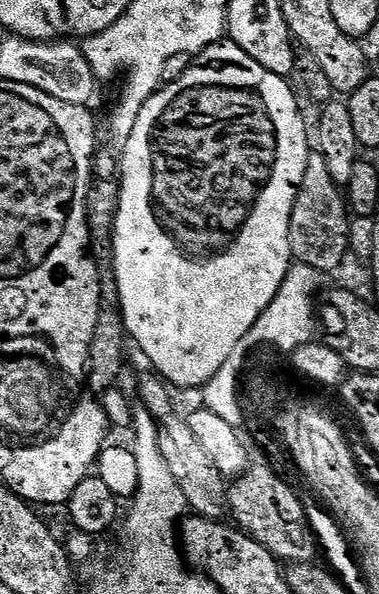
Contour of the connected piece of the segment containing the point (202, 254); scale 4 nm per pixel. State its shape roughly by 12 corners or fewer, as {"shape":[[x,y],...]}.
{"shape":[[231,40],[119,154],[125,333],[204,388],[275,300],[311,138]]}

